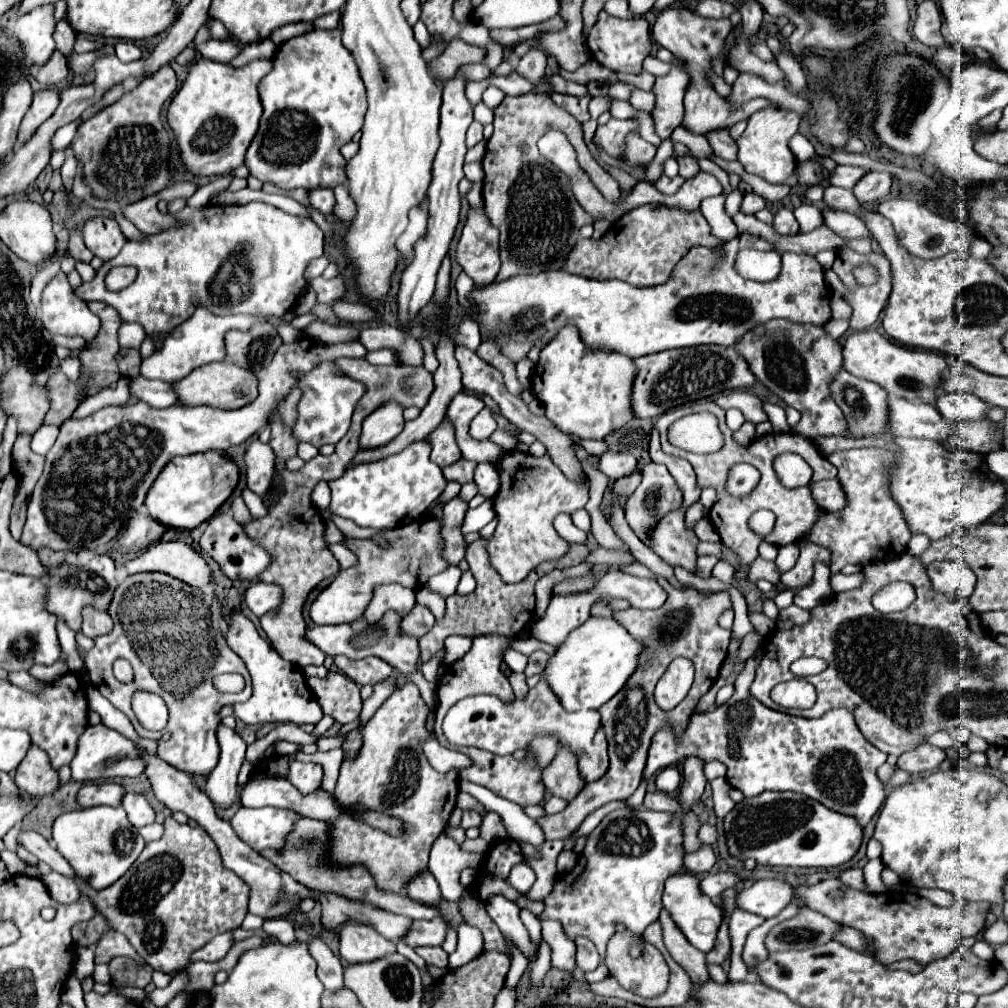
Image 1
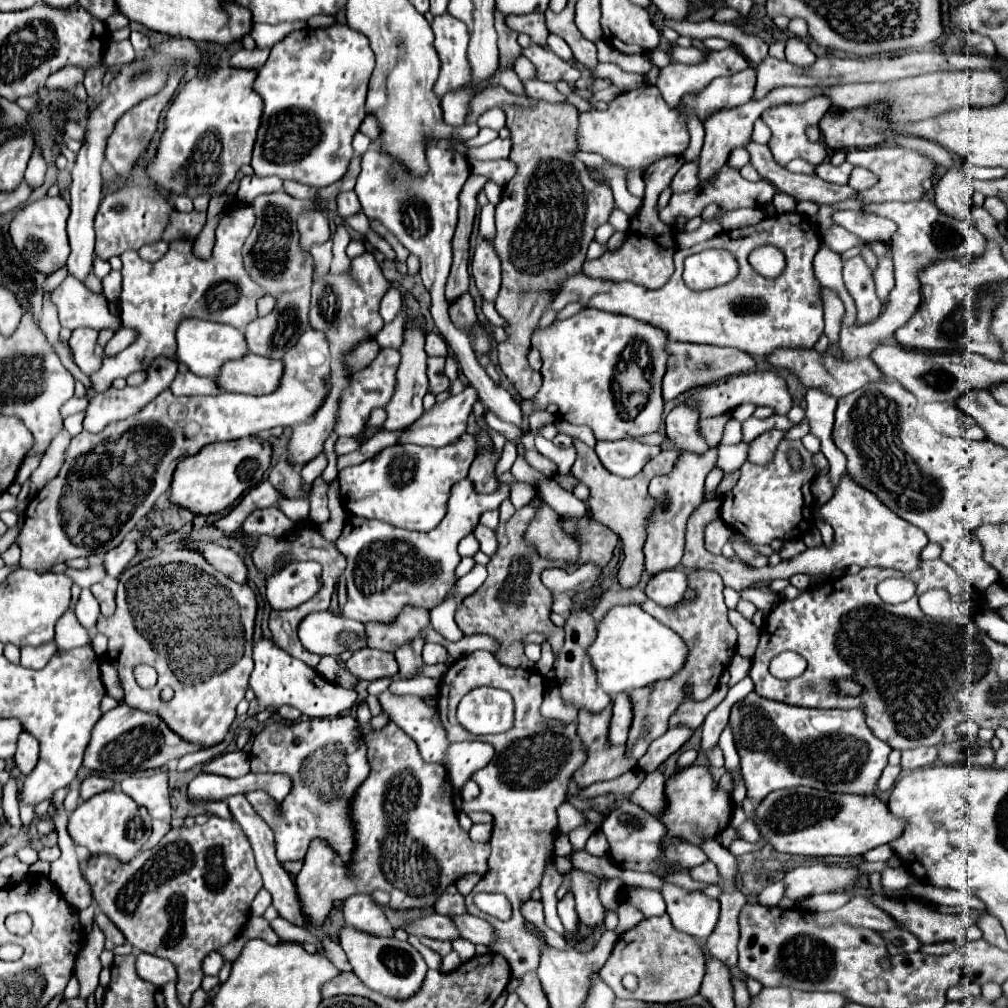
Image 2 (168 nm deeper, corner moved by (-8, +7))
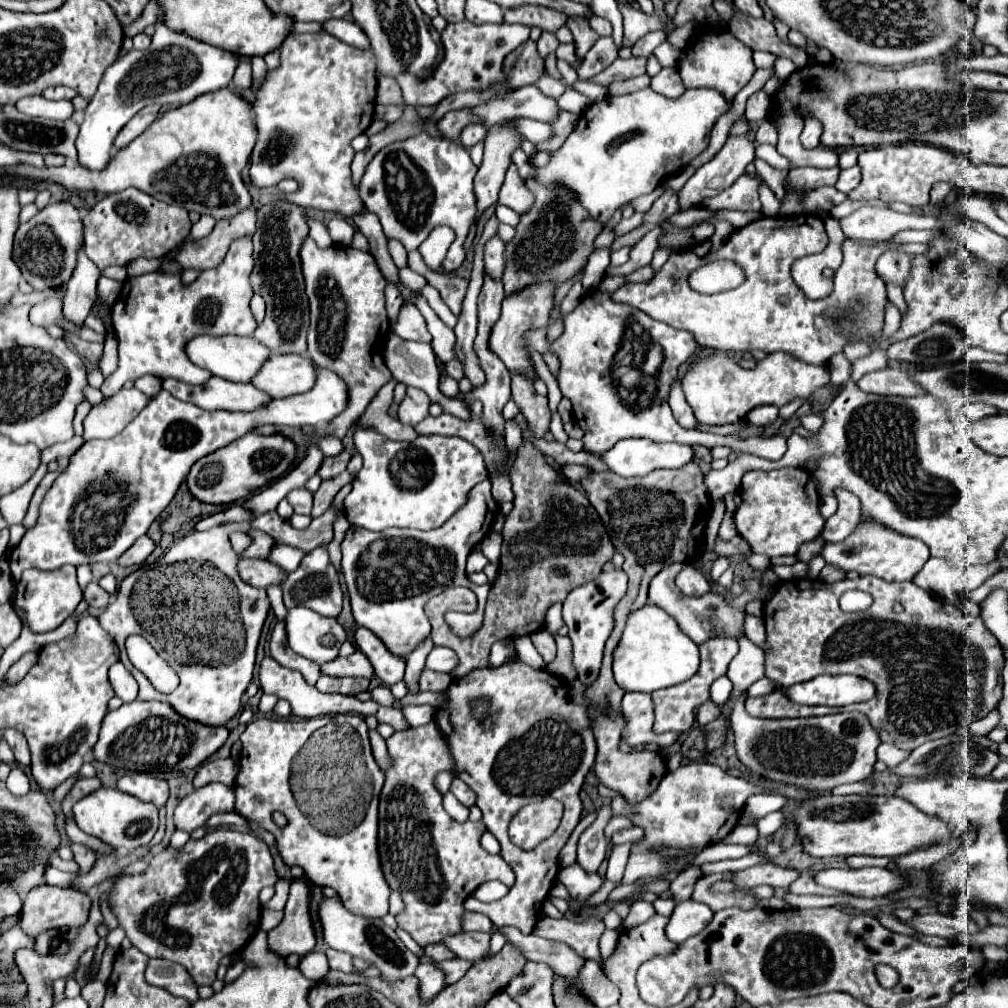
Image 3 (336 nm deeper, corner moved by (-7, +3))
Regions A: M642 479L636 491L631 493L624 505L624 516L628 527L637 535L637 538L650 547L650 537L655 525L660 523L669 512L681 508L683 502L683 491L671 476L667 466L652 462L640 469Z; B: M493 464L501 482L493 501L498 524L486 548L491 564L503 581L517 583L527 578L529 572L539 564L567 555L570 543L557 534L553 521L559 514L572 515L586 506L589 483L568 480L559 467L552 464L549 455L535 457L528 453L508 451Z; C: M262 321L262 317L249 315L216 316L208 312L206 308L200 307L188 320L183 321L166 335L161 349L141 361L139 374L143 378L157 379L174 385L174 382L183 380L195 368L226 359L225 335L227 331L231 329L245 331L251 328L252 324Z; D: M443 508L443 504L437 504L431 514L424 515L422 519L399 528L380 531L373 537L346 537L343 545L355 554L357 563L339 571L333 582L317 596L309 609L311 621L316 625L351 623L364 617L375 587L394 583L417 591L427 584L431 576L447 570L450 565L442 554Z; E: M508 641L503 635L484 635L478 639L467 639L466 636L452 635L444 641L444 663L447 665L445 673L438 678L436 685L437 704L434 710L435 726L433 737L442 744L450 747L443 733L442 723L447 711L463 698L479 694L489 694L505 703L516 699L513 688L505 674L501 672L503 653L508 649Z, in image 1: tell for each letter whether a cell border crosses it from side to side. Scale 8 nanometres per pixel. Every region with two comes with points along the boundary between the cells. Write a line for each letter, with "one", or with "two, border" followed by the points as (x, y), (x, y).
A: one
B: one
C: one
D: one
E: two, border (472, 639), (470, 647), (460, 657), (447, 665)

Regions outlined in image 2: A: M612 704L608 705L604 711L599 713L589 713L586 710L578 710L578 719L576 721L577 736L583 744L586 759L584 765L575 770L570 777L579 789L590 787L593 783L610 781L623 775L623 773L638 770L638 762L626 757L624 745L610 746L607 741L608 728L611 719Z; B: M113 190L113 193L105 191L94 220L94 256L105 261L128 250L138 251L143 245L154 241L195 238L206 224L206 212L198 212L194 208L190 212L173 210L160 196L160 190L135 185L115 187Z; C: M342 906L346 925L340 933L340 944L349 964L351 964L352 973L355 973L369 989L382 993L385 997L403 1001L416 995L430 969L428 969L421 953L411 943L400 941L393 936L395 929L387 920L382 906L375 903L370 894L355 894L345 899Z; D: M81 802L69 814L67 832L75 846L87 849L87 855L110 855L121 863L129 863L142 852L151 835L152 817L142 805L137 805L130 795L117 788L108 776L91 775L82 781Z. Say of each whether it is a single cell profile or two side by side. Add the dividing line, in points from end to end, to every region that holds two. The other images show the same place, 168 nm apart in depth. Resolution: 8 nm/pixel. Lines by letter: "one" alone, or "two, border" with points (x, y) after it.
A: one
B: two, border (172, 209), (167, 215), (166, 224), (161, 234), (162, 239)
C: two, border (345, 925), (350, 925), (374, 936), (393, 937)
D: two, border (116, 787), (99, 792), (81, 801)

